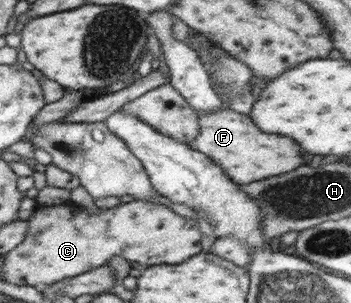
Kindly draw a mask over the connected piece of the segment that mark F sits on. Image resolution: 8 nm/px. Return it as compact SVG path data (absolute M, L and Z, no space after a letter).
M226 106L214 112L196 112L196 114L199 131L188 145L203 153L216 166L220 166L224 174L236 184L248 184L268 176L286 174L304 164L302 158L304 152L300 152L300 148L292 138L260 132L246 114L234 112Z

